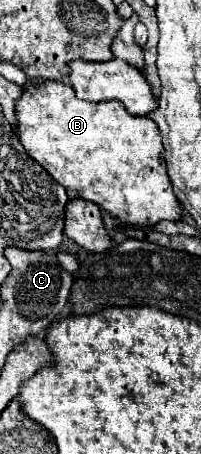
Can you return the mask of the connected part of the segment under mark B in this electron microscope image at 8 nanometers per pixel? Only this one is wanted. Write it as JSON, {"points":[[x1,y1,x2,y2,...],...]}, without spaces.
{"points":[[60,81,26,87,16,103,16,117,18,139,26,153,60,185,78,191,82,199,136,227,152,227,164,219,180,221,184,217,166,175,164,147,152,119,130,115,118,101,80,101,74,89]]}

